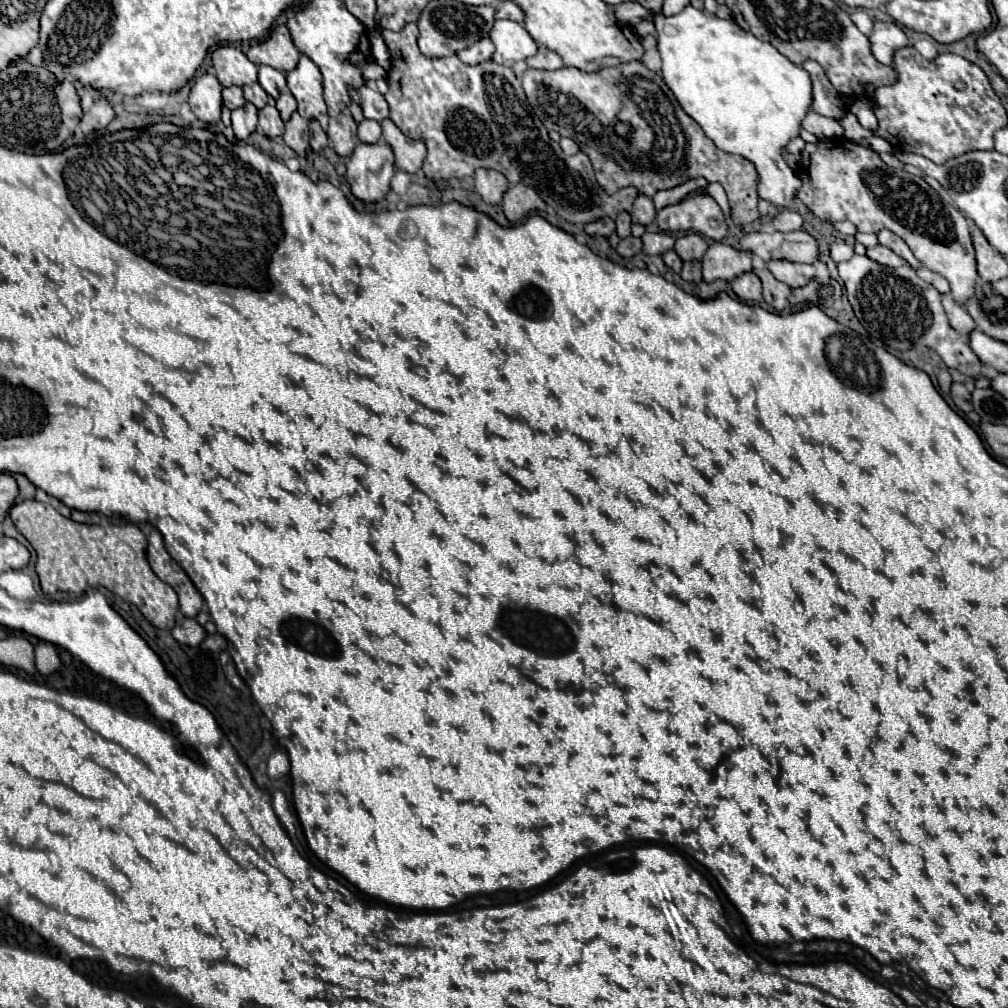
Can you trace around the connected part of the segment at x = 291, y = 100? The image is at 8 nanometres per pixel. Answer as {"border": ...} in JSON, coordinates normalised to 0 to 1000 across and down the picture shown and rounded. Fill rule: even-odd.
{"border":[[[287,90],[279,92],[279,96],[275,98],[275,108],[277,108],[277,112],[279,112],[279,118],[281,118],[281,120],[287,120],[287,118],[289,118],[289,112],[295,110],[295,100],[293,100],[293,96],[291,96]]]}

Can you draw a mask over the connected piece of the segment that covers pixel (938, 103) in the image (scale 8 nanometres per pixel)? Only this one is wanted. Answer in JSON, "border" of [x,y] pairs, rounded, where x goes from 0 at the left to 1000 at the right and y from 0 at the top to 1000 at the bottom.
{"border":[[[896,47],[888,53],[886,66],[890,68],[892,78],[886,84],[868,88],[866,110],[872,118],[870,134],[878,136],[888,150],[912,152],[926,162],[936,164],[938,160],[951,156],[959,150],[985,148],[985,134],[989,128],[995,128],[999,124],[999,112],[985,86],[981,84],[979,74],[967,63],[947,53],[934,53],[928,59],[920,61],[908,47]]]}

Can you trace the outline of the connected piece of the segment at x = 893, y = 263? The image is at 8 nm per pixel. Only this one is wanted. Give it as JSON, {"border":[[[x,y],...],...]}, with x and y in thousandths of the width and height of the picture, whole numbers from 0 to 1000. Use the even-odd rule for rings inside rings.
{"border":[[[868,243],[864,247],[860,247],[860,255],[874,261],[874,263],[880,263],[880,265],[894,265],[894,263],[900,263],[900,259],[896,259],[892,253],[888,253],[884,247],[876,245],[876,243]]]}

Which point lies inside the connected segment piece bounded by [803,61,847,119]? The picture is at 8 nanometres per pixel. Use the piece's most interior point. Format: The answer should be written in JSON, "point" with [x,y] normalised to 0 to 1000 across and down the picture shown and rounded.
{"point":[819,100]}

